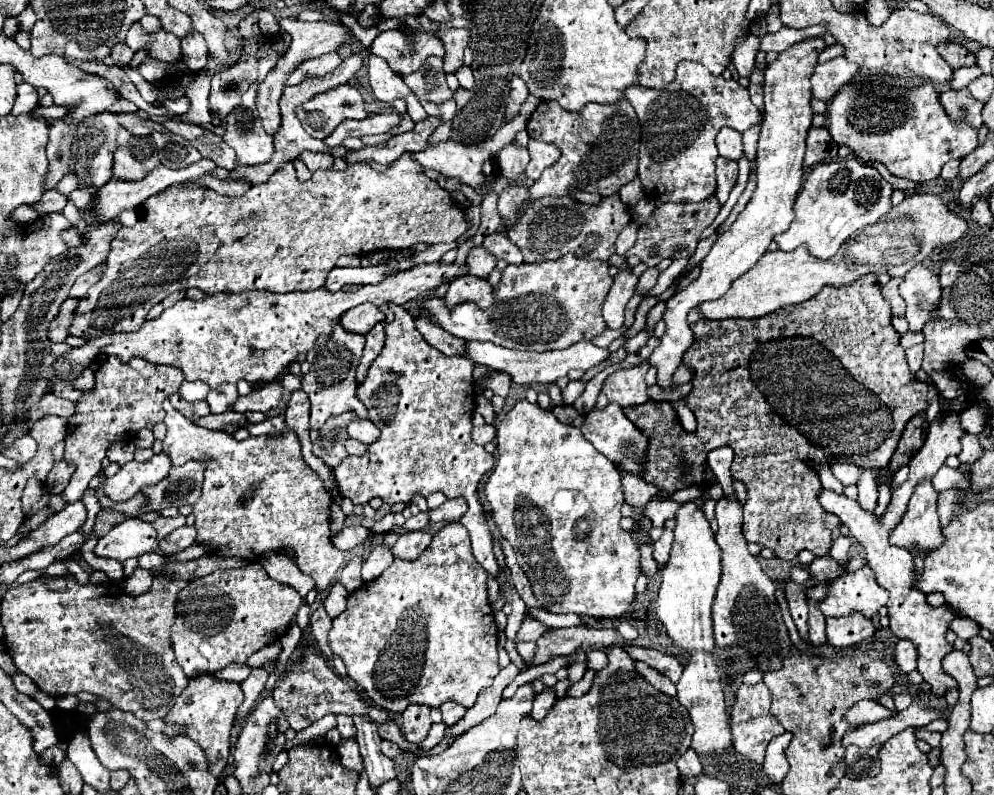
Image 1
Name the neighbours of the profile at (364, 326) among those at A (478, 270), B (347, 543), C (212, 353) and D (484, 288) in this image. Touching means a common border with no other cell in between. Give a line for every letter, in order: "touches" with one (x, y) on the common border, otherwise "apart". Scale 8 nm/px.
A: apart
B: apart
C: touches (360, 304)
D: apart

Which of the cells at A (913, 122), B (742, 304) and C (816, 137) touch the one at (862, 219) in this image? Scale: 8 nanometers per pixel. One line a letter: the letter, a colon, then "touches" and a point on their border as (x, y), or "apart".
A: touches (857, 158)
B: touches (839, 246)
C: touches (828, 161)

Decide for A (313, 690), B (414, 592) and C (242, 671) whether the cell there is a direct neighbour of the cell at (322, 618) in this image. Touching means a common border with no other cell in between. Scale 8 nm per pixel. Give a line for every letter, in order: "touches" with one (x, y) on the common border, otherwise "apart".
A: touches (321, 653)
B: touches (328, 639)
C: apart

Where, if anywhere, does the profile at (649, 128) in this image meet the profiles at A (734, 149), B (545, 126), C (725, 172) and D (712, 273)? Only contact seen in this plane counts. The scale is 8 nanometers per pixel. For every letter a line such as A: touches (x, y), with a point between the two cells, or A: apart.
A: touches (718, 131)
B: touches (639, 129)
C: touches (715, 174)
D: touches (761, 116)

